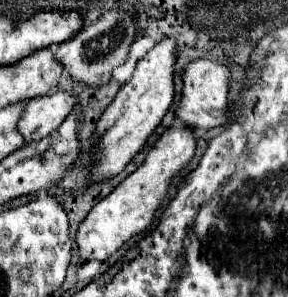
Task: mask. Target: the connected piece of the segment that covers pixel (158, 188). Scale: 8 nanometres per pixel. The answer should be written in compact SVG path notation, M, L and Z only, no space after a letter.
M171 127L165 131L157 143L147 153L143 165L139 165L131 175L127 175L103 201L99 201L89 215L81 221L77 229L77 247L79 257L83 261L107 261L119 247L123 247L125 241L129 241L133 235L145 231L149 223L153 221L153 215L157 207L161 205L161 199L167 195L167 189L171 185L171 177L177 175L193 157L195 153L195 137L193 129L189 127Z

